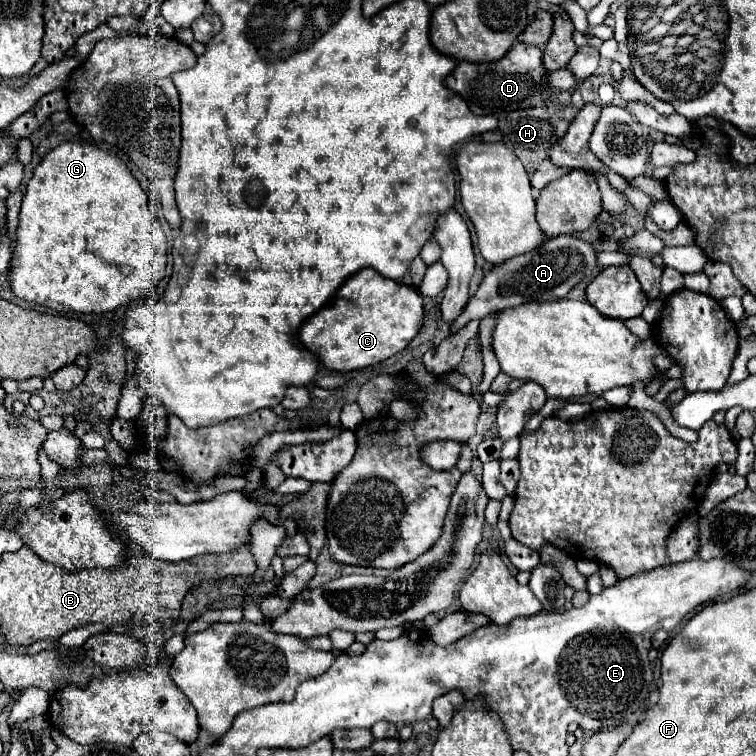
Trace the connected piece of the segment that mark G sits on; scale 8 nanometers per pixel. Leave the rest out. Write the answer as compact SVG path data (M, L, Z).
M66 142L66 144L56 146L54 150L50 150L42 158L42 162L34 168L34 176L26 184L26 194L24 194L24 200L22 200L22 210L20 210L18 228L16 228L16 248L14 248L14 256L10 260L10 268L8 268L8 282L10 282L12 292L20 300L50 306L52 310L58 310L58 312L86 312L86 314L96 312L96 314L100 314L100 312L116 310L118 306L124 306L132 300L138 300L138 298L146 296L148 290L164 276L166 252L168 252L168 248L166 248L164 230L162 230L158 218L154 216L154 212L148 204L146 192L140 188L138 180L130 174L126 164L118 156L114 156L106 150L100 150L96 146Z

